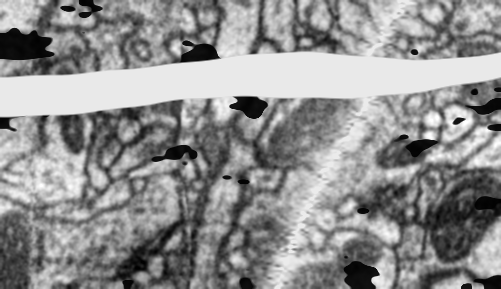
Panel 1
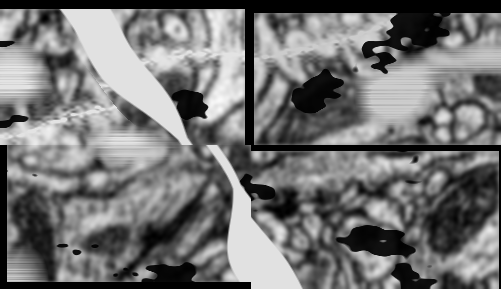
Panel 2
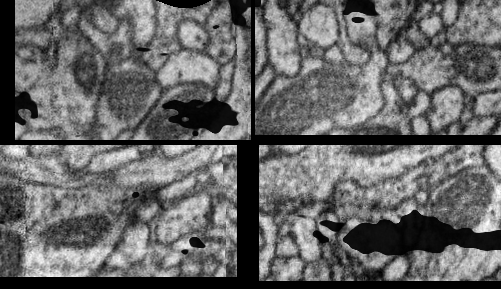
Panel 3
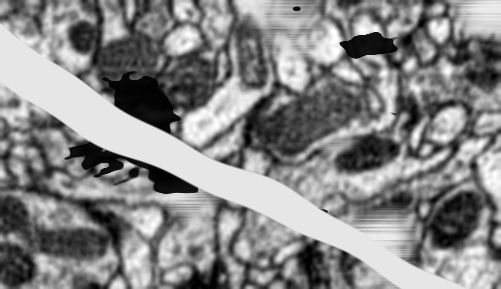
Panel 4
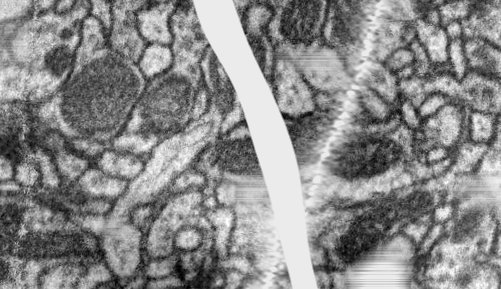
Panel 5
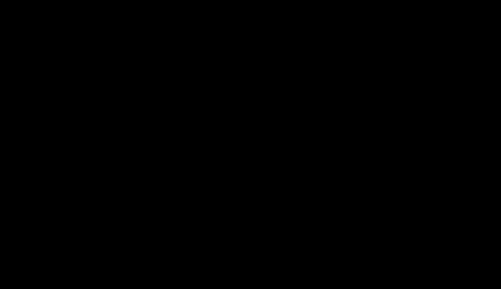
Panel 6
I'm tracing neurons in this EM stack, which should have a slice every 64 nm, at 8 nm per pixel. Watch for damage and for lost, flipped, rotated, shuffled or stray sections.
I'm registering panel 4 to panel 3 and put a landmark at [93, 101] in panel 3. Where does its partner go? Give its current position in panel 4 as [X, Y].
[92, 71]

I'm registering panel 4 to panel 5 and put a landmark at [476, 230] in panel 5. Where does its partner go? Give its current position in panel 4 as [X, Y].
[463, 230]

